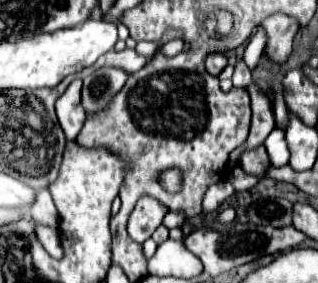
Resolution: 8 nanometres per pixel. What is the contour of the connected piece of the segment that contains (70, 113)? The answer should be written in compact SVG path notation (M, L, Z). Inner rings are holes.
M76 78L68 86L68 90L56 100L56 114L68 140L76 140L86 120L86 112L82 110L82 104L80 104L80 90L82 90L82 80Z

